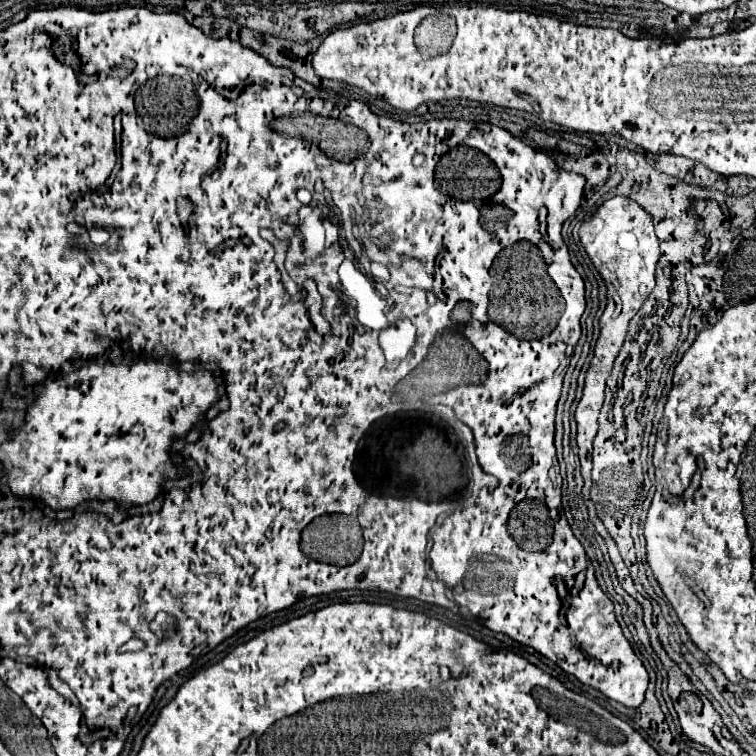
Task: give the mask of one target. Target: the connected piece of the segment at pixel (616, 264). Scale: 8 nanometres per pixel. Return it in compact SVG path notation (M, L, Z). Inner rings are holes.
M613 197L609 201L605 201L587 221L583 221L581 229L579 229L579 237L581 237L581 245L585 247L589 259L593 261L595 269L599 271L599 275L603 277L605 285L607 285L607 307L599 319L599 327L601 327L601 333L599 333L599 339L595 343L595 353L593 353L593 359L591 359L591 365L587 369L587 375L585 375L585 389L583 389L583 399L579 401L577 405L577 411L575 411L575 421L577 421L577 445L579 445L579 461L581 475L584 479L584 485L582 488L582 498L588 508L589 519L591 523L595 525L597 533L605 539L607 543L607 551L609 551L609 557L611 557L611 563L615 565L615 571L617 571L617 579L621 583L621 587L633 597L639 601L639 605L643 607L643 623L647 627L647 633L649 633L649 639L651 639L651 647L655 649L655 653L659 655L659 659L663 661L663 667L669 675L669 695L675 703L675 711L679 715L679 723L681 723L681 729L683 733L699 743L699 745L705 745L709 749L713 749L713 743L715 743L715 737L713 737L713 729L719 729L721 735L729 741L733 741L731 733L727 731L727 727L723 725L719 713L713 709L711 701L697 693L697 689L691 685L691 681L683 675L683 671L679 669L679 665L675 661L671 661L663 649L663 645L659 643L657 639L657 629L651 621L651 603L641 595L637 593L635 585L633 585L633 579L629 575L629 569L627 565L623 563L619 551L617 551L617 545L615 541L609 537L605 525L601 523L601 519L597 517L595 513L595 505L590 499L590 488L591 488L591 443L593 443L593 437L597 435L597 417L599 417L599 409L603 405L603 389L605 389L605 379L609 377L611 373L611 367L613 367L613 361L625 341L625 333L627 333L627 325L629 325L629 319L639 311L639 307L645 303L647 295L653 291L655 287L655 267L657 267L657 261L661 257L659 253L659 241L657 241L657 235L653 231L653 219L649 217L649 213L645 213L635 201L627 199L627 197ZM683 691L691 691L691 693L697 693L699 699L703 703L703 709L699 713L695 711L685 711L677 705L677 699Z

